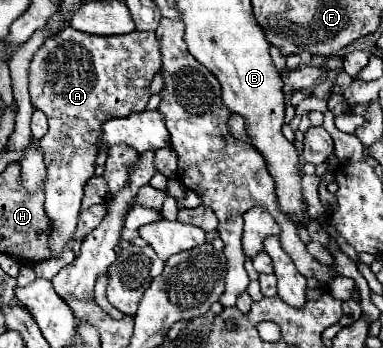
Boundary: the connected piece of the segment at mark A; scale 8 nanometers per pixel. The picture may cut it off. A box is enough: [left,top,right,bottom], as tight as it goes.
[29,27,159,257]

